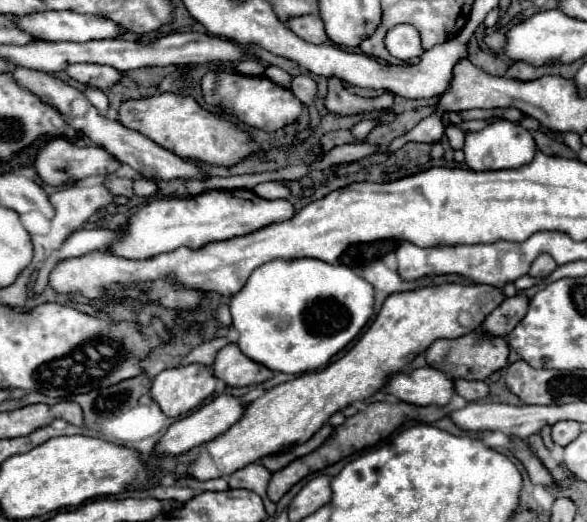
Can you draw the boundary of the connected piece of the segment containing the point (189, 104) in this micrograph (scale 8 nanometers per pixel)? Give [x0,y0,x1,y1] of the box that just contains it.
[118,92,254,166]

